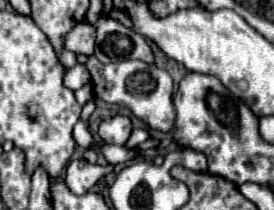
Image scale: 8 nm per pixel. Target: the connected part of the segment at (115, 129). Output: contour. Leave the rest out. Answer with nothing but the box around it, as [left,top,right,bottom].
[98,115,132,145]

